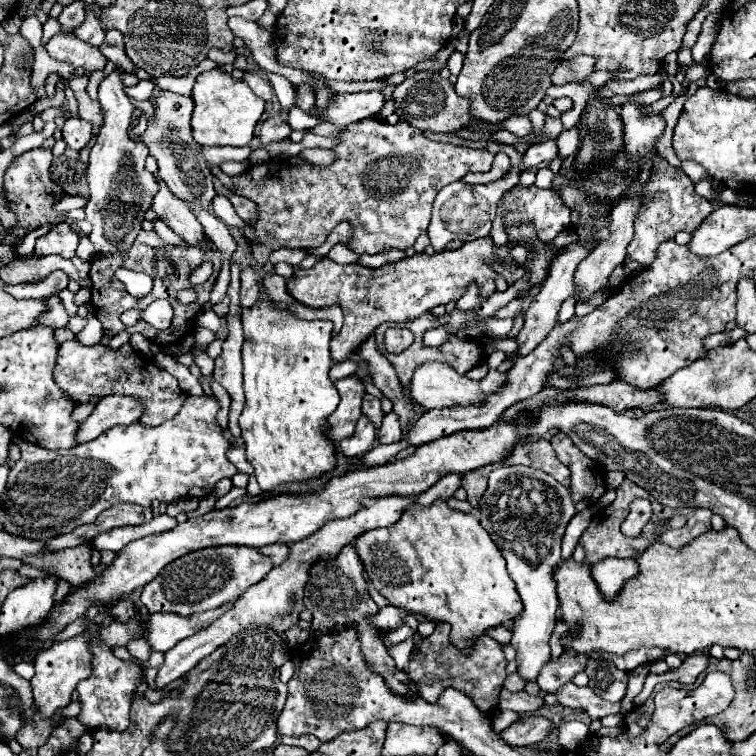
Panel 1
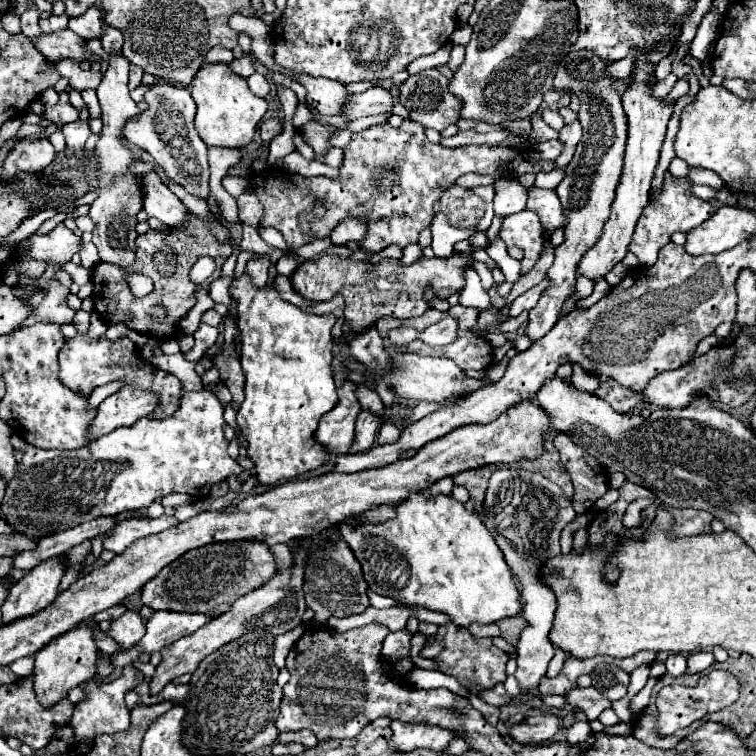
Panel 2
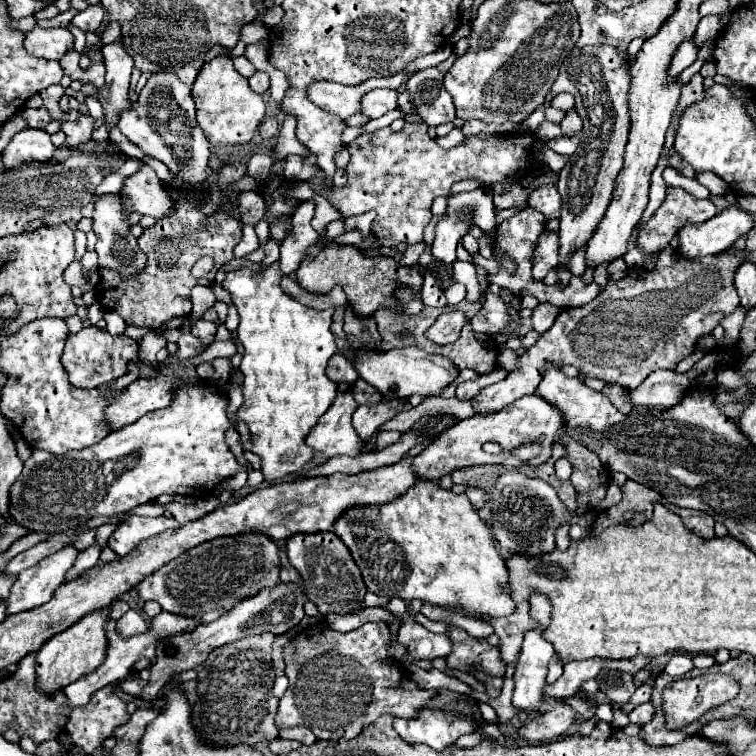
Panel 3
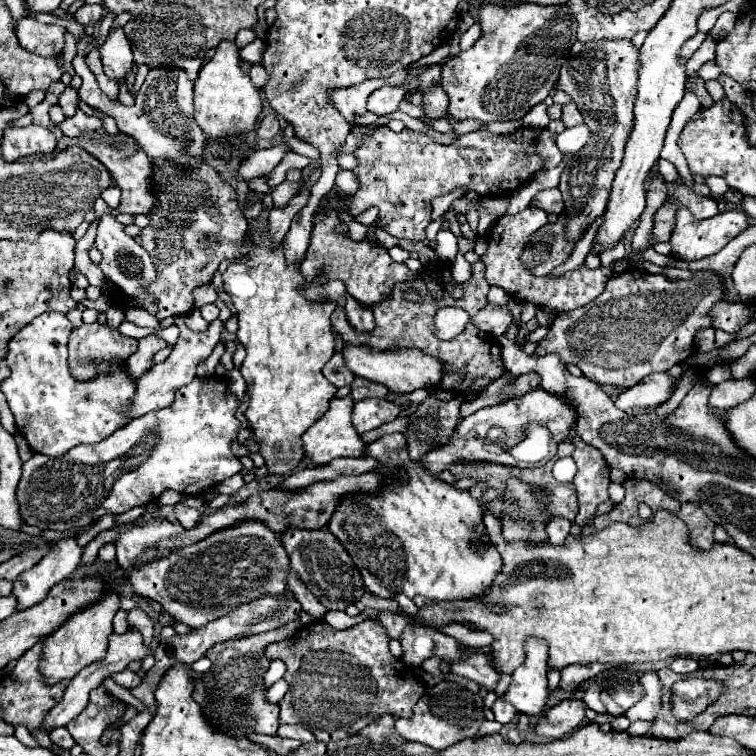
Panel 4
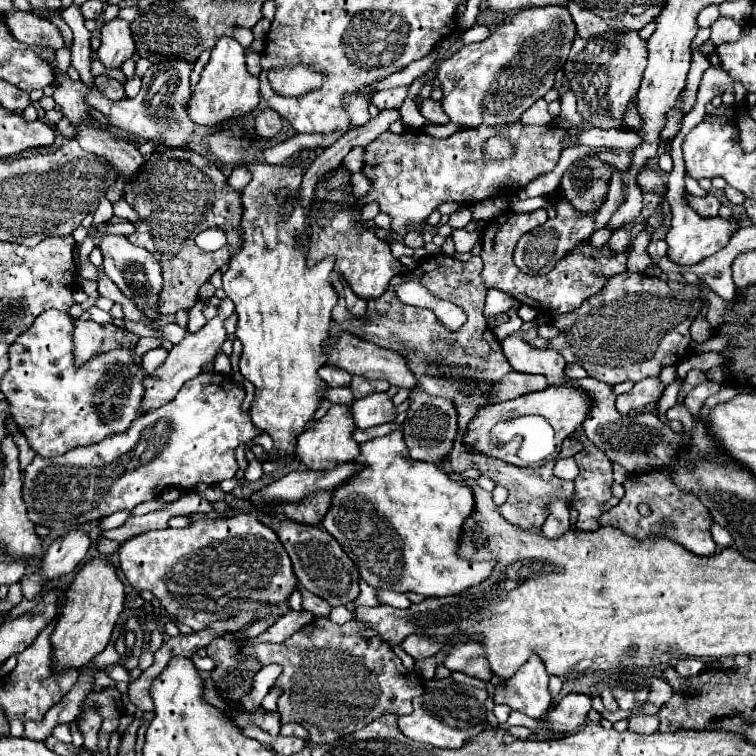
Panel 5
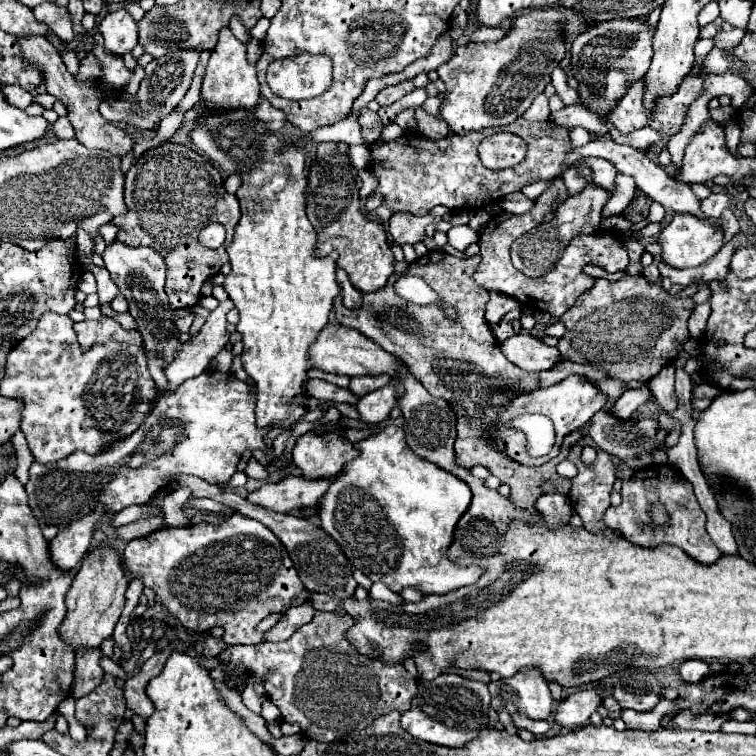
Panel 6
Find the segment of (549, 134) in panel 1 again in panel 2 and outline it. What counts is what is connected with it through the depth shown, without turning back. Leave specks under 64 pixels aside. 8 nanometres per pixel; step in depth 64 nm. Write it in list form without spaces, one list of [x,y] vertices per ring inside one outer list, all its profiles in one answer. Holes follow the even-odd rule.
[[[550,108],[542,110],[542,118],[544,118],[544,122],[546,122],[548,126],[552,126],[554,130],[560,130],[560,128],[564,126],[564,118],[560,116],[560,112],[554,112],[554,110],[550,110]]]

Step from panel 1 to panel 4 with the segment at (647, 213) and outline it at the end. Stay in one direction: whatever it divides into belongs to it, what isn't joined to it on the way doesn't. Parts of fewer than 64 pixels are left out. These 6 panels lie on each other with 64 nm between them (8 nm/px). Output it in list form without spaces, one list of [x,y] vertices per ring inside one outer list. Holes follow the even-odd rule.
[[[680,186],[676,190],[676,198],[698,218],[698,220],[704,220],[704,218],[712,218],[718,214],[718,202],[712,198],[712,196],[698,196],[694,194],[690,188],[686,186]],[[668,200],[656,214],[654,214],[654,230],[652,230],[652,240],[654,242],[668,242],[670,238],[670,230],[674,228],[674,218],[676,218],[676,210],[674,204]]]

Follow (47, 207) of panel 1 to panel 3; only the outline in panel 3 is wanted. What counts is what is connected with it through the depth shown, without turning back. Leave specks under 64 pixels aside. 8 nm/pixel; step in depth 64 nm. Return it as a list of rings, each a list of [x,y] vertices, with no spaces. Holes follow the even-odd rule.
[[[26,128],[14,134],[8,146],[2,152],[2,162],[6,168],[16,168],[22,162],[46,162],[52,158],[56,146],[50,140],[50,134],[40,128]]]

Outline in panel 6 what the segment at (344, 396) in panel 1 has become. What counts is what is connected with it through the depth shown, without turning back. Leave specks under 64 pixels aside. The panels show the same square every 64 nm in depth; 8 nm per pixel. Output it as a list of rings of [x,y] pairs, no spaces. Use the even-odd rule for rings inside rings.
[[[340,428],[328,434],[304,434],[298,438],[292,454],[294,466],[300,468],[306,480],[328,480],[334,478],[346,462],[358,456],[350,442],[340,438]]]

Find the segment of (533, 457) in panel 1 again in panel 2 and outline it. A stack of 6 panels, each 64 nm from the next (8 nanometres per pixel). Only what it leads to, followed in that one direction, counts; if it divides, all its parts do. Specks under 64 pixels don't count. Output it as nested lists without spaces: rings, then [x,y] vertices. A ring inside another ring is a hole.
[[[548,438],[546,440],[546,454],[542,454],[542,458],[538,458],[534,462],[517,462],[516,464],[518,464],[518,467],[529,470],[530,472],[540,472],[548,480],[556,482],[562,488],[564,496],[572,502],[574,488],[572,488],[570,476],[564,476],[564,472],[558,468],[558,462],[560,462],[560,452],[552,446],[552,438]]]

